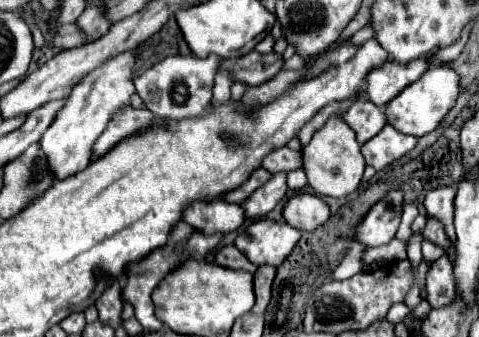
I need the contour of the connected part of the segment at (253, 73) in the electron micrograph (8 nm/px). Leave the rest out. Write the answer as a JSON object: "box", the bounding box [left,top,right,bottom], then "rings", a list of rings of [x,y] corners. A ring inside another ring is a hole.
{"box":[222,50,284,86],"rings":[[[252,50],[240,60],[224,60],[222,66],[230,68],[234,80],[246,82],[248,86],[260,86],[272,80],[284,68],[284,58],[282,54],[276,54],[276,52],[260,54]]]}

